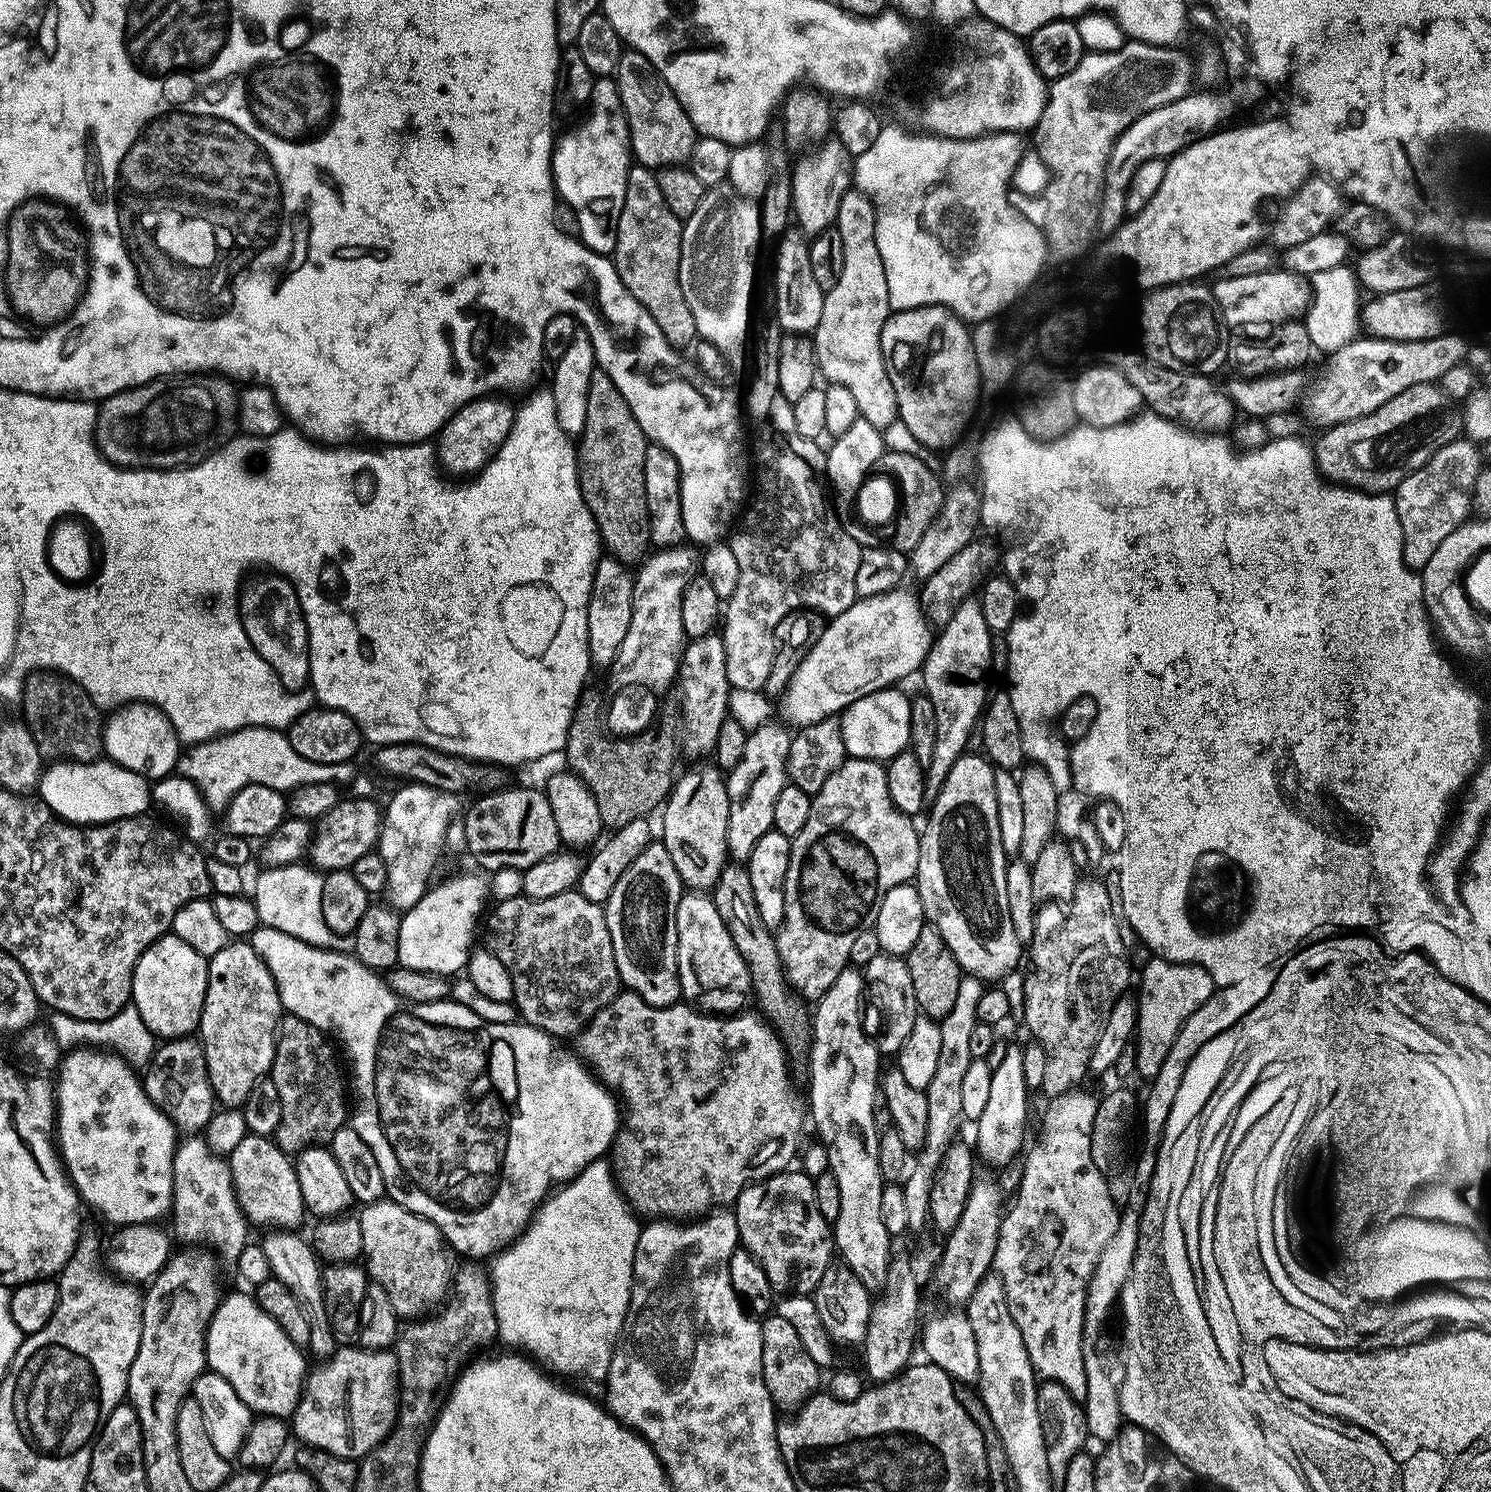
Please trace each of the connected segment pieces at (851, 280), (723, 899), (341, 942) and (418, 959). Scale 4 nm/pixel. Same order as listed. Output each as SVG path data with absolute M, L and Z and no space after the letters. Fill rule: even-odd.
M849 190L838 202L838 214L834 227L842 234L842 274L838 274L838 286L824 294L822 318L811 337L816 350L816 366L821 377L828 384L846 386L854 402L858 402L860 419L870 422L870 426L883 430L890 422L897 420L896 395L886 370L886 362L880 345L882 326L889 318L888 291L886 290L886 270L882 270L882 254L878 254L878 242L874 238L876 211L870 198L862 191Z
M740 862L725 864L710 895L716 903L718 914L722 914L722 922L726 922L726 930L730 930L730 938L734 938L734 946L738 946L738 954L742 954L742 958L748 963L754 1000L760 1003L759 1011L777 1025L790 1023L796 1016L798 1000L786 985L773 929L768 928L758 914L758 902L754 902L754 890L750 887L747 867Z
M301 862L281 868L268 866L264 870L256 880L254 893L258 918L263 927L282 930L282 934L290 934L290 938L298 938L315 948L330 948L333 952L353 951L354 935L338 935L334 930L330 930L326 918L322 918L324 876L315 867Z
M472 872L452 876L438 884L429 887L428 893L400 917L399 967L451 977L459 968L460 971L467 969L468 958L474 951L472 939L476 936L476 923L479 920L481 923L486 912L484 903L490 900L490 884L485 877L483 880Z

